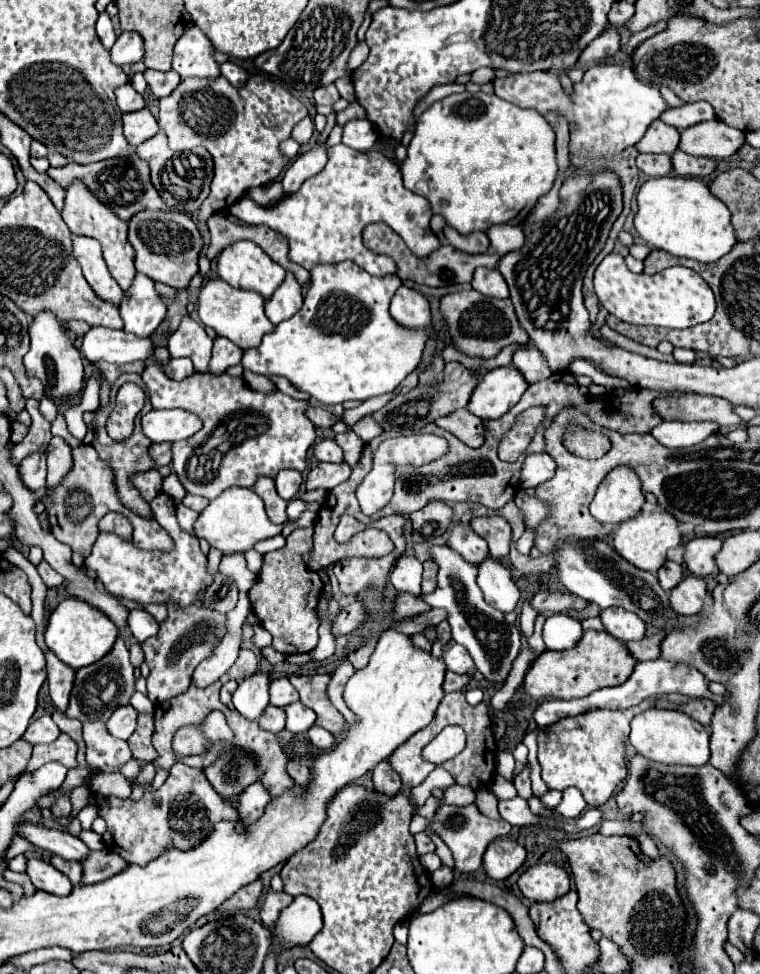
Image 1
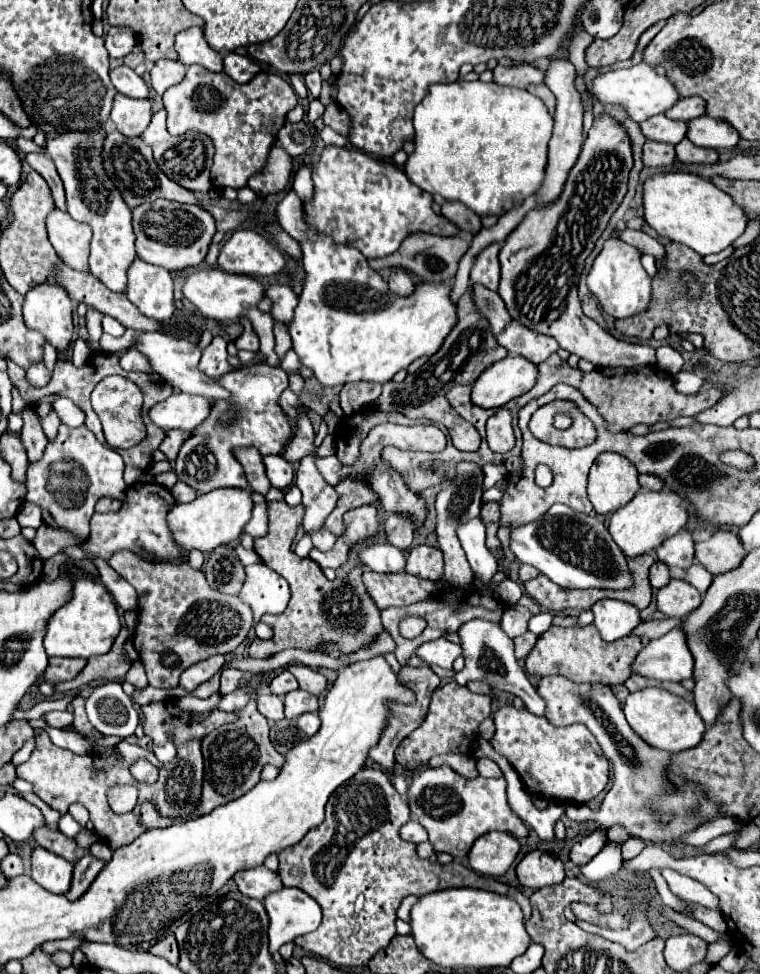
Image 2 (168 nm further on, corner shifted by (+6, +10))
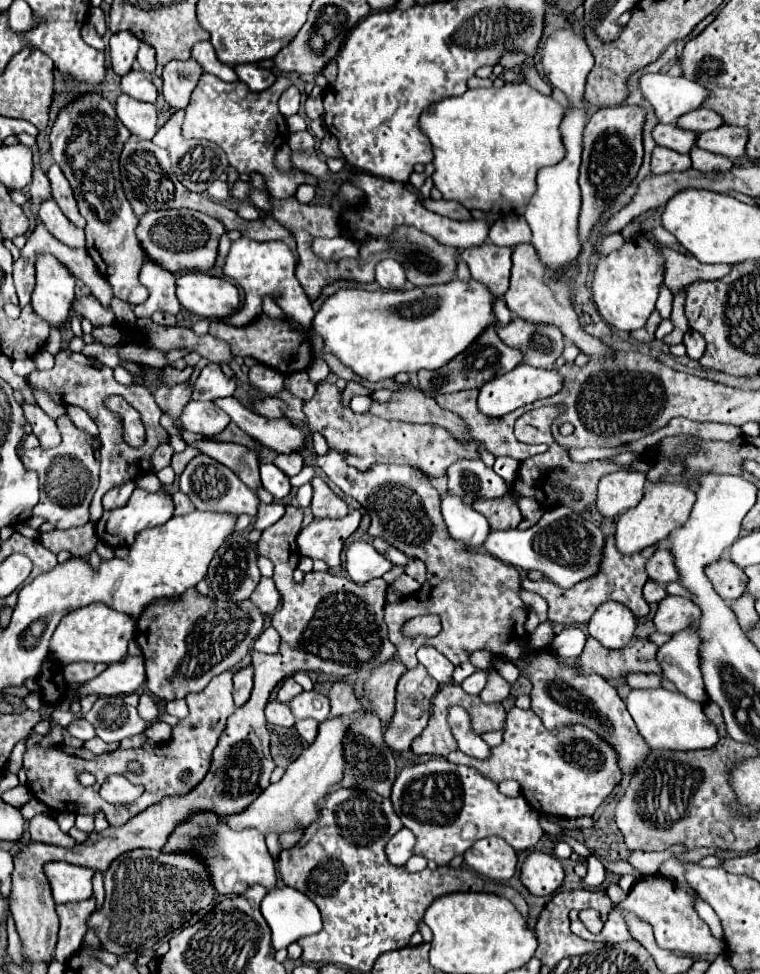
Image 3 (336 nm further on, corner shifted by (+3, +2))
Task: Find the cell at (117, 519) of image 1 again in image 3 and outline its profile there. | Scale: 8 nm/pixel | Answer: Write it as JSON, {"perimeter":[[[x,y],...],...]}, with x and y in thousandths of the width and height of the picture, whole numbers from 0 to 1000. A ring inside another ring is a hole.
{"perimeter":[[[175,494],[167,496],[167,498],[159,498],[157,502],[146,502],[146,504],[138,506],[138,510],[136,510],[136,523],[138,523],[138,525],[149,525],[149,523],[154,523],[154,521],[162,521],[162,518],[167,516],[167,512],[172,510],[175,502],[178,502],[178,496],[175,496]]]}

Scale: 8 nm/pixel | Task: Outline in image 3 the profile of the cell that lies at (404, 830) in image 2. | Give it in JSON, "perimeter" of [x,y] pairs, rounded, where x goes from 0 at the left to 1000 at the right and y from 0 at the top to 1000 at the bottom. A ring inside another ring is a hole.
{"perimeter":[[[528,851],[525,855],[520,855],[514,859],[514,863],[509,866],[509,880],[517,888],[533,888],[536,882],[543,878],[543,870],[546,870],[549,861],[543,859],[543,855],[538,851]]]}

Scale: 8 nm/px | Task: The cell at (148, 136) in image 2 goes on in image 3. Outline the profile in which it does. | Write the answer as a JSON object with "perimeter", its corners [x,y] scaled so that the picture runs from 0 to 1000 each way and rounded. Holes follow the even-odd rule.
{"perimeter":[[[233,114],[233,116],[228,116],[222,120],[222,124],[214,130],[209,130],[209,134],[201,141],[201,147],[207,151],[214,151],[214,153],[222,155],[222,161],[225,161],[228,171],[236,167],[236,163],[249,153],[254,153],[259,149],[257,143],[251,143],[251,145],[241,143],[241,139],[238,139],[238,126],[241,126],[241,114]]]}

